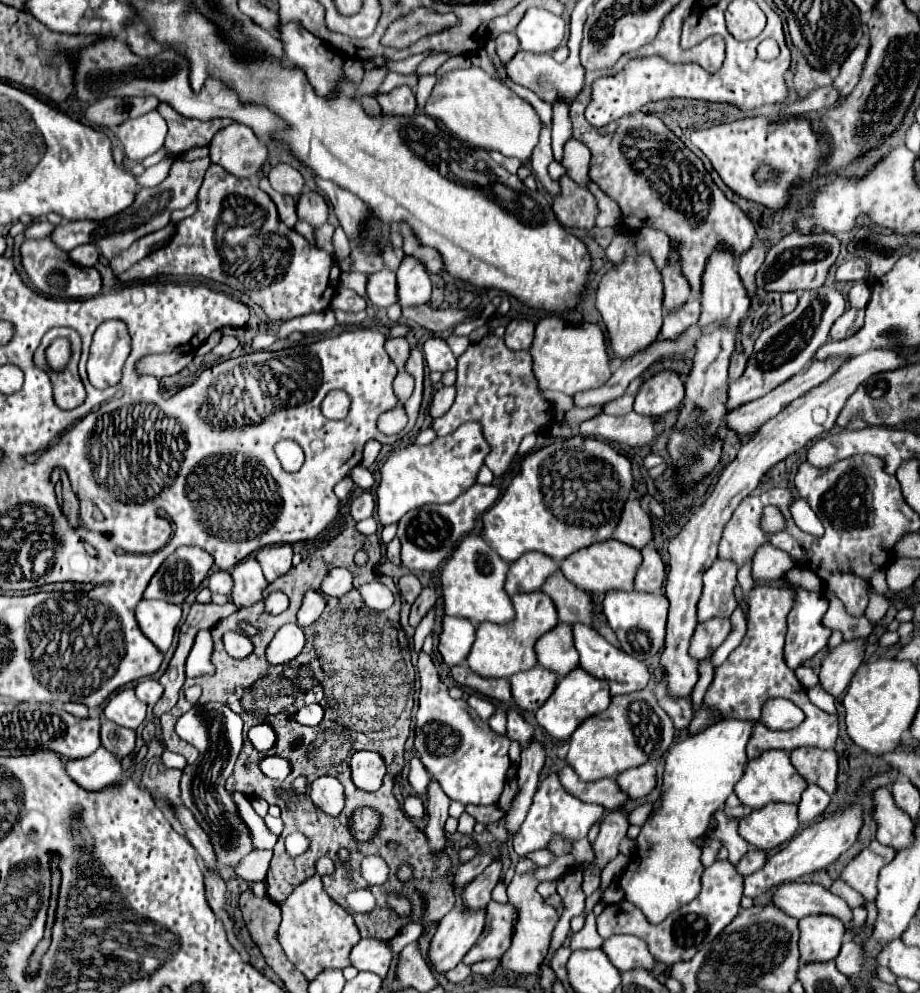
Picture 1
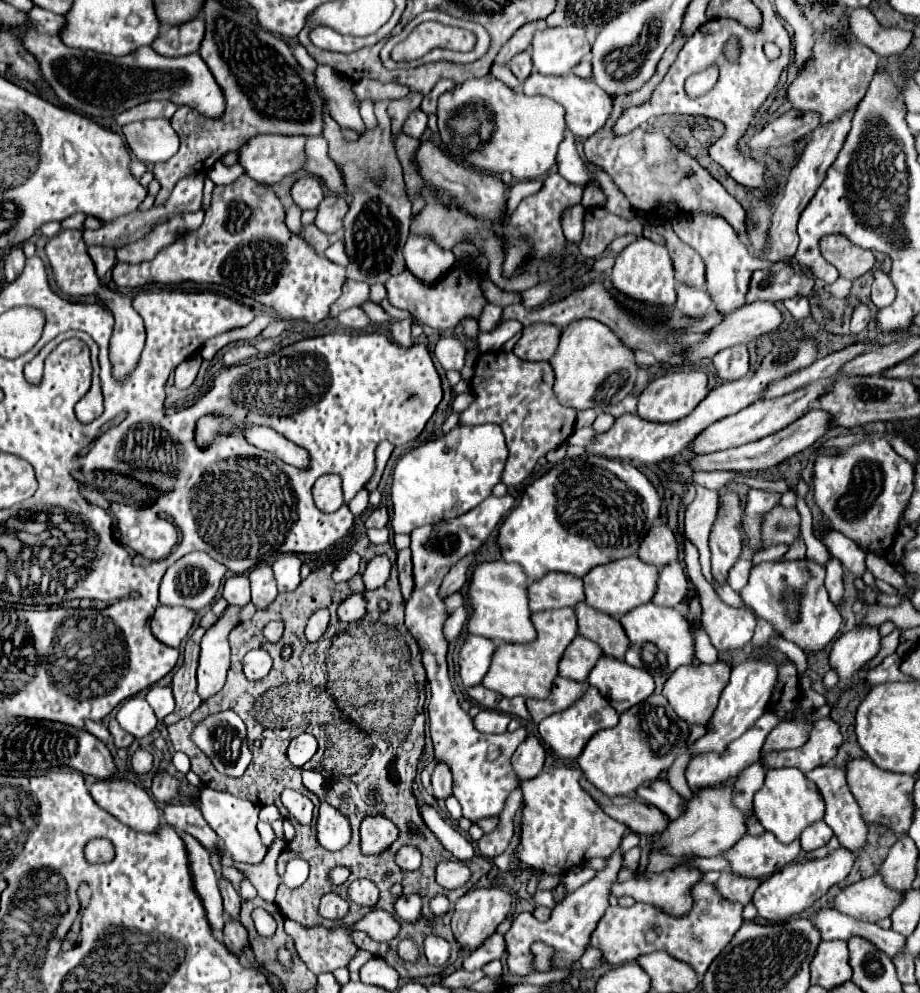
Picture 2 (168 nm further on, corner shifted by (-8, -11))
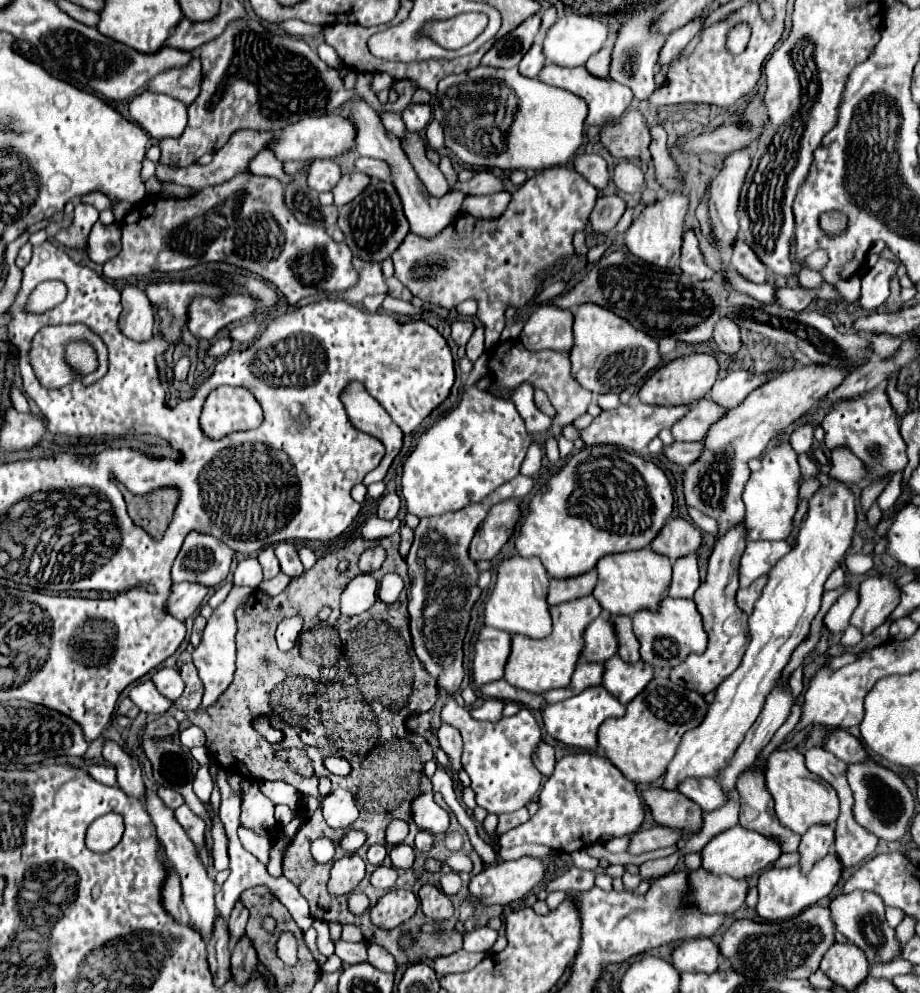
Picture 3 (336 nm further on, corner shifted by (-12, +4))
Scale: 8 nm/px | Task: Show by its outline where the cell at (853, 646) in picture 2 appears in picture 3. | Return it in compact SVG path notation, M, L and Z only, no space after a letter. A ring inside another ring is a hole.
M868 577L858 587L860 605L850 617L850 625L860 629L862 635L870 635L880 627L900 601L900 591L886 577Z

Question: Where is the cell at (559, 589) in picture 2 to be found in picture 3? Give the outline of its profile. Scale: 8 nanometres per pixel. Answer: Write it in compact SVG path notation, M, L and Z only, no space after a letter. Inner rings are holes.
M596 569L582 573L580 577L566 577L566 579L550 579L548 587L548 603L558 605L564 601L572 601L584 595L590 595L596 585Z

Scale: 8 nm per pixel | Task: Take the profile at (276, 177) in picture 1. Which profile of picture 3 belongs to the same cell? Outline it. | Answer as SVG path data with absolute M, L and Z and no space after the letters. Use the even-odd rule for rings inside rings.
M316 159L316 161L310 163L306 177L308 177L308 187L322 193L322 191L332 191L334 185L340 181L342 173L340 173L340 167L334 161Z

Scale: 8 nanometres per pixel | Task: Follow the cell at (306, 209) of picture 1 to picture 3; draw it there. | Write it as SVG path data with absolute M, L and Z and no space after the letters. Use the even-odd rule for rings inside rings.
M350 173L350 175L342 175L342 179L338 181L338 185L332 189L334 193L334 205L340 207L340 205L346 205L350 203L356 195L360 195L366 187L370 185L370 177L364 175L364 173Z

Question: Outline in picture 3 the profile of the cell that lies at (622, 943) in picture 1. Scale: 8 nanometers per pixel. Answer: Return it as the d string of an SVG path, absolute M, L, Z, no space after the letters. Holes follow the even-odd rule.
M690 939L672 951L670 963L678 973L686 971L714 973L718 967L718 957L720 953L712 939Z

